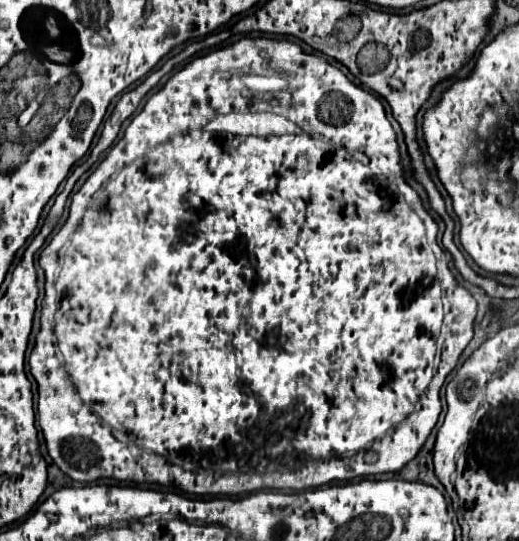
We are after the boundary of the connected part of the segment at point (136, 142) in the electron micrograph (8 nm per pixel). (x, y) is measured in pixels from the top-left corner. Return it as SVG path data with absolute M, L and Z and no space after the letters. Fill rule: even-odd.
M243 37L243 39L239 39L237 43L233 43L229 47L223 47L223 49L217 49L217 51L205 55L205 57L193 59L185 69L177 71L163 85L161 91L157 91L153 97L149 97L143 111L133 117L133 121L127 125L121 141L99 163L99 167L91 173L91 177L79 189L79 193L75 193L67 223L61 227L61 231L53 237L53 241L46 245L40 253L38 262L46 277L45 296L43 299L43 313L41 313L41 333L37 337L37 343L35 343L35 349L31 353L29 363L31 363L31 375L35 377L35 381L39 385L37 413L39 413L39 425L43 429L43 435L45 435L45 441L47 441L47 451L49 451L51 459L55 461L55 465L65 475L69 475L71 479L81 481L81 483L91 483L91 481L99 481L99 479L117 479L117 481L131 481L131 483L159 483L159 485L177 487L183 493L193 493L193 495L243 495L243 493L253 493L264 489L301 492L308 490L309 487L321 487L321 485L331 483L331 481L351 481L351 479L363 477L363 475L399 471L403 465L407 465L419 453L419 449L423 447L423 443L429 437L431 429L435 427L437 417L441 413L441 401L439 401L441 385L445 383L447 373L451 373L451 369L457 365L463 349L469 345L469 341L473 337L473 321L475 321L475 315L477 315L477 301L471 297L471 293L465 287L461 287L457 283L457 279L453 277L453 273L447 267L445 251L439 247L437 242L437 232L438 225L431 211L421 205L417 193L403 179L401 157L399 157L395 131L393 131L391 123L385 117L385 109L383 109L381 101L371 91L365 91L365 89L357 87L337 67L329 65L323 57L307 55L307 53L303 53L303 49L297 43L287 41L287 39L265 39L265 37L251 39L251 37ZM245 75L263 75L263 77L277 75L277 77L285 79L285 87L281 91L291 95L287 101L281 101L281 99L273 101L273 107L271 107L271 103L263 103L263 101L259 101L259 103L261 103L261 109L271 109L271 111L281 113L287 119L291 119L297 127L303 129L301 135L281 135L281 137L231 137L231 135L223 135L223 137L217 137L217 135L213 135L209 131L203 131L203 127L215 115L241 111L241 109L247 109L247 111L255 109L255 103L243 103L243 101L251 101L251 99L245 99L245 95L241 93L241 77L245 77ZM405 197L407 197L407 201L413 201L415 211L411 209L411 205L407 205ZM439 293L442 293L445 319L443 319L443 309L439 309ZM279 397L289 397L289 399L283 399L281 405L277 407ZM389 429L391 429L391 443L381 443L383 435ZM371 449L379 453L379 459L375 463L365 463L365 453L371 451Z

